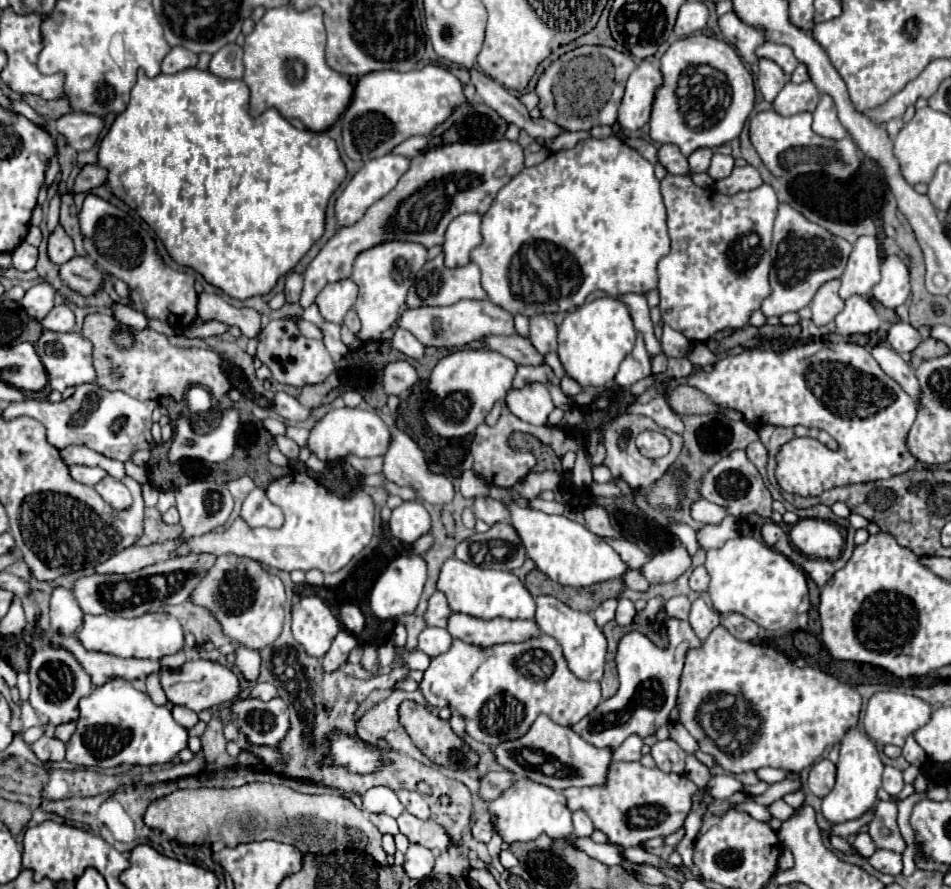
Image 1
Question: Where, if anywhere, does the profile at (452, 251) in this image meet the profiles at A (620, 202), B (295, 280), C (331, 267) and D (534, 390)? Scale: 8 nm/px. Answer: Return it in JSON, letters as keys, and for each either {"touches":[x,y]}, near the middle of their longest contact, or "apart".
{"A":{"touches":[481,238]},"B":"apart","C":{"touches":[453,219]},"D":"apart"}

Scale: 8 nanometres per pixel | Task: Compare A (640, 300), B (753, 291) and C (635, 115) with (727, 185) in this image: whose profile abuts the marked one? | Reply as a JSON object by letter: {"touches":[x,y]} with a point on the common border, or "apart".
{"A":"apart","B":{"touches":[738,191]},"C":"apart"}

